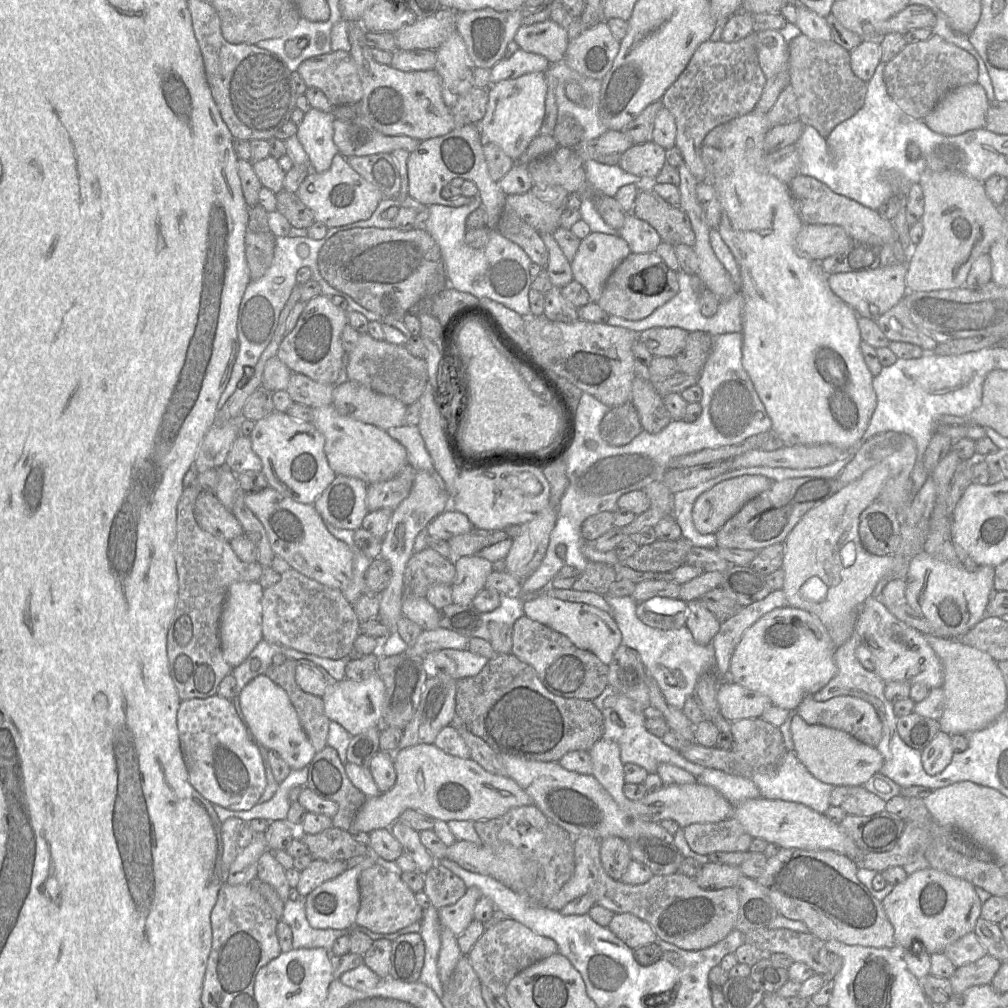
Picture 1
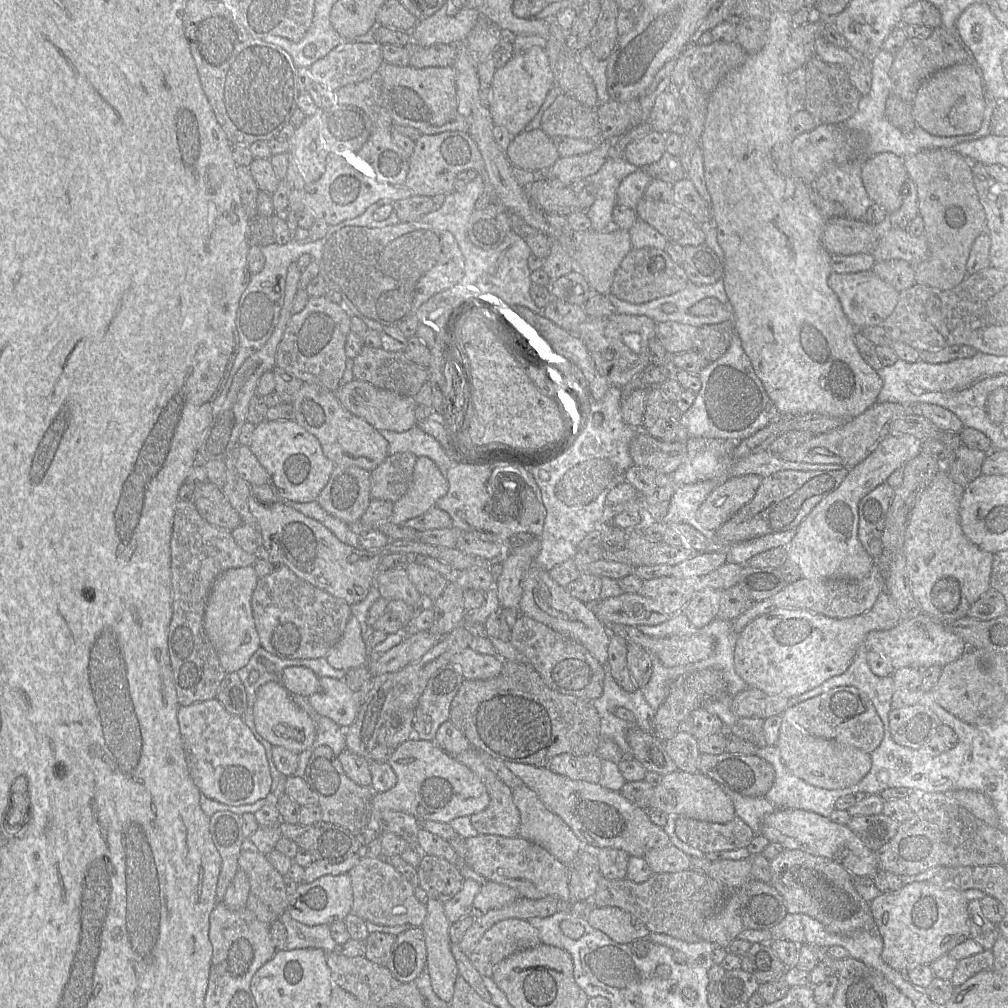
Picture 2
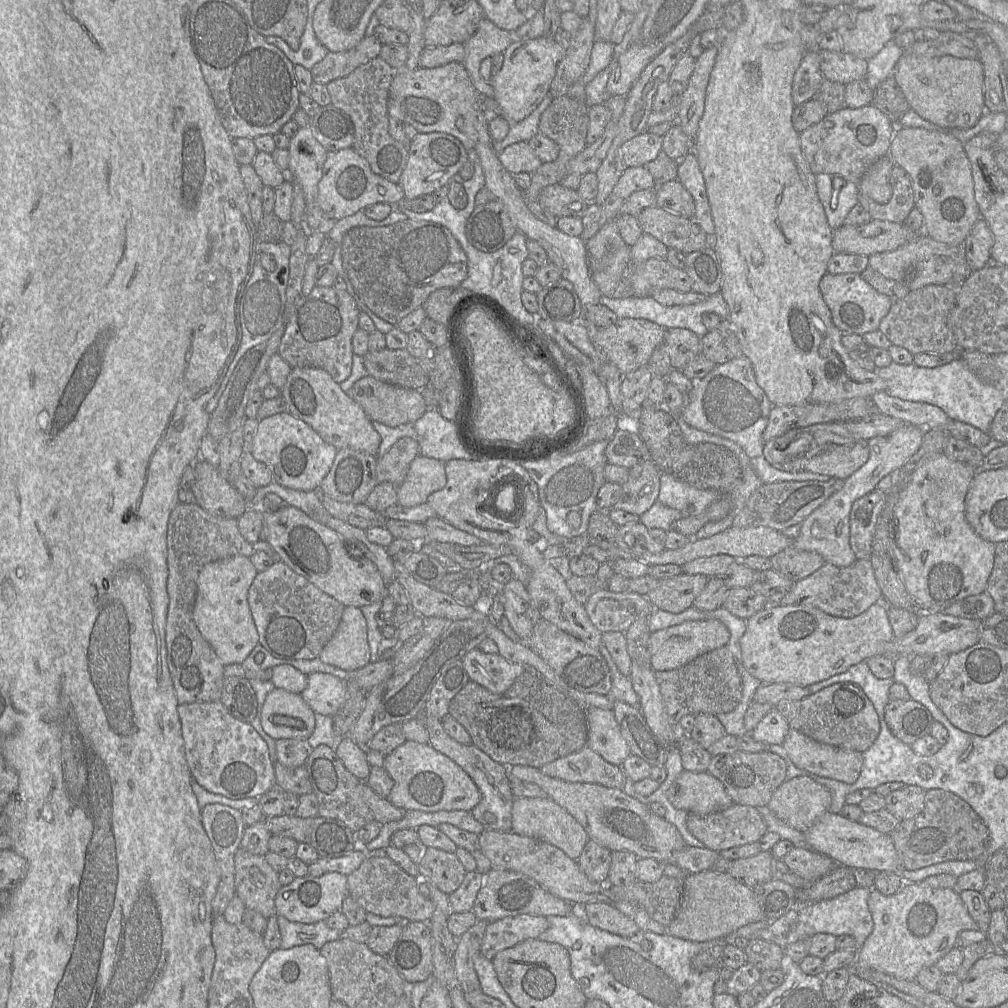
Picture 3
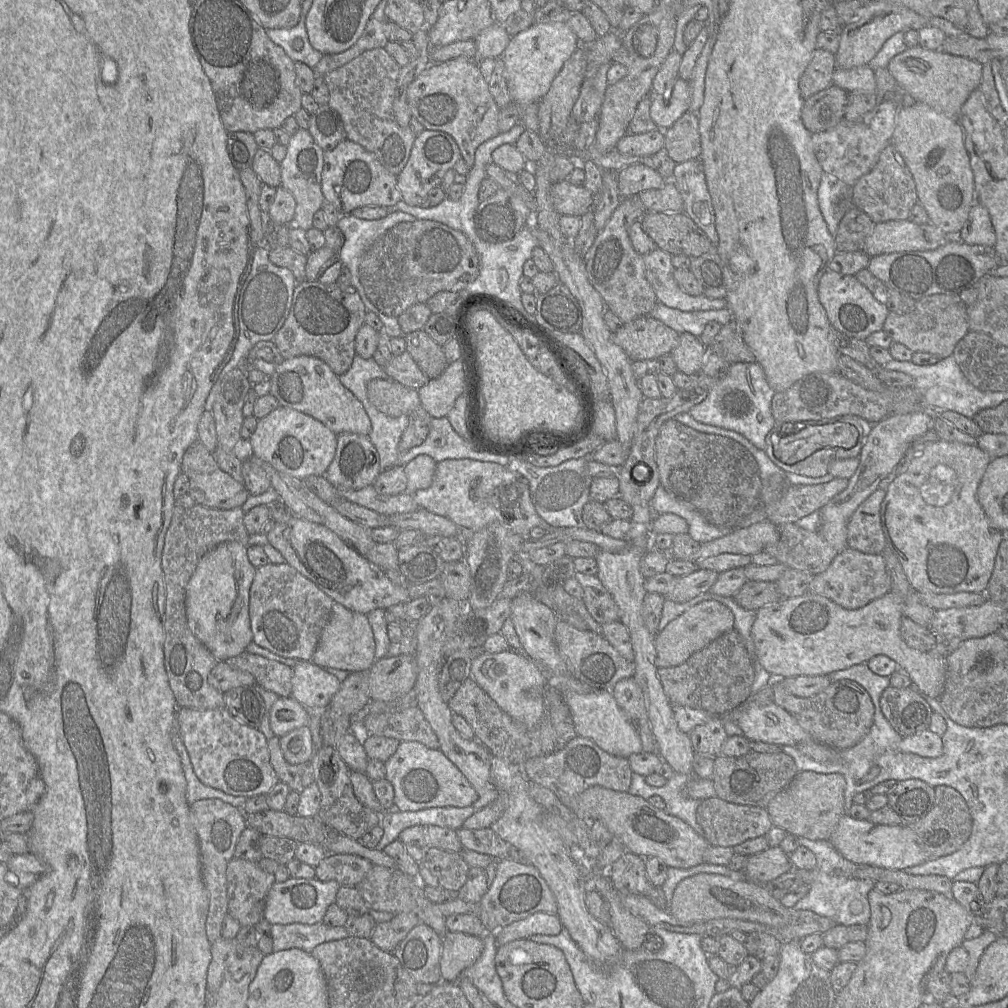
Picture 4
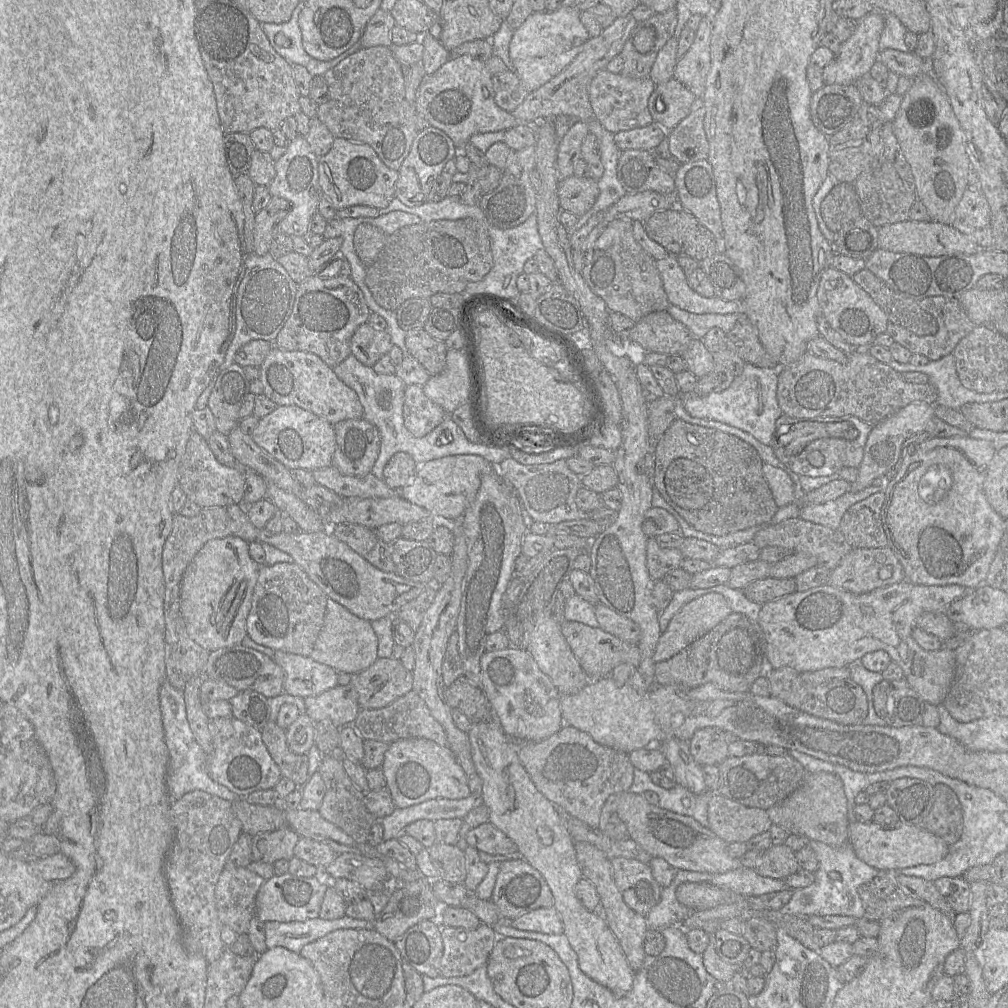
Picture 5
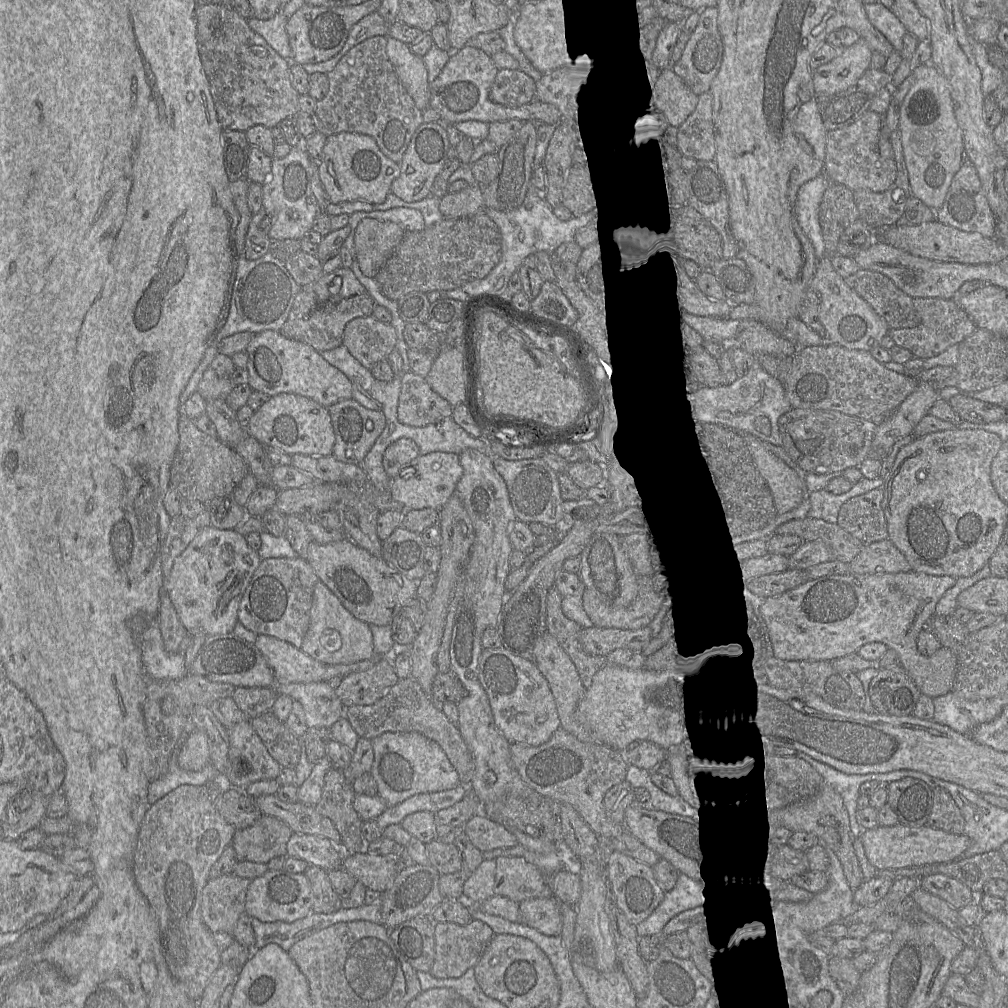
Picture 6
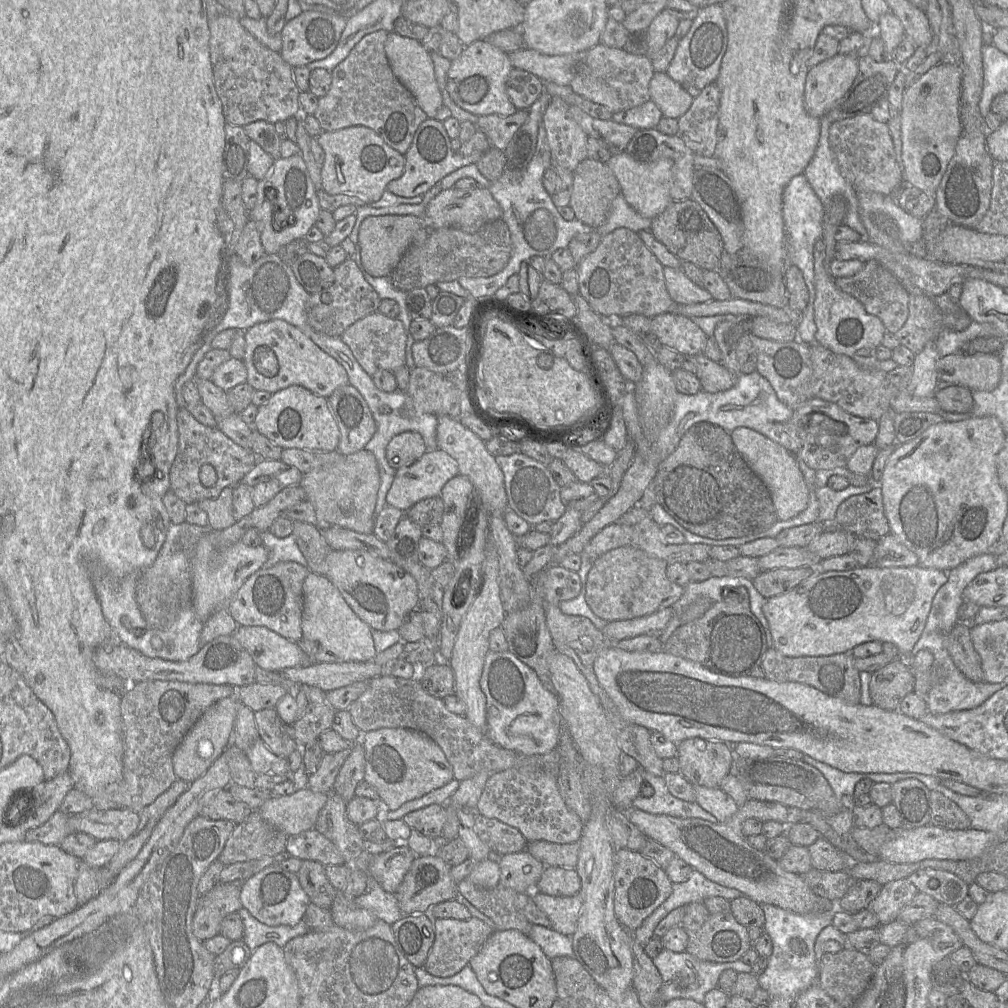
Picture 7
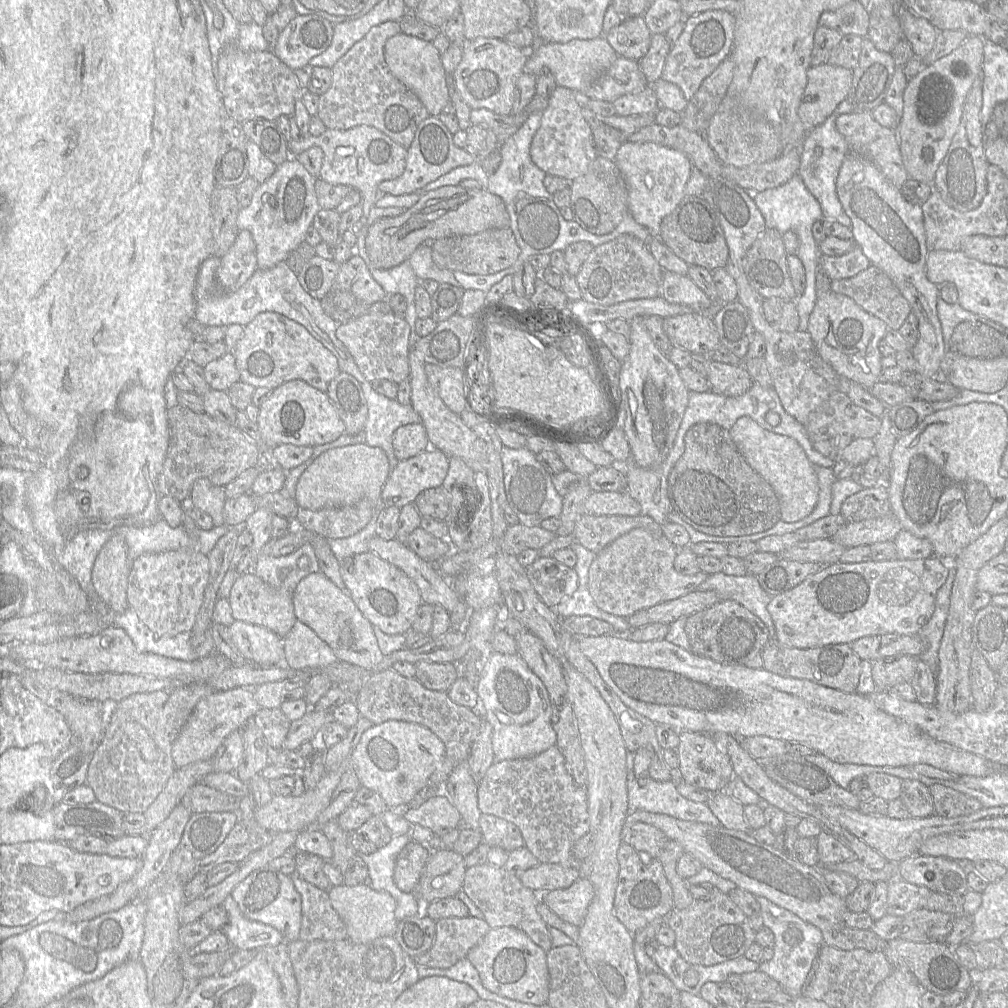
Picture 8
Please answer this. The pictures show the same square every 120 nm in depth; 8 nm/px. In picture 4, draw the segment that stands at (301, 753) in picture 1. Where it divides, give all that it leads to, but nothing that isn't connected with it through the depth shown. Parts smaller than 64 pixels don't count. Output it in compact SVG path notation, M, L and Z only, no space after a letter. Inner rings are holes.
M279 697L270 710L270 727L275 736L282 737L290 731L308 726L310 717L304 706L293 697Z

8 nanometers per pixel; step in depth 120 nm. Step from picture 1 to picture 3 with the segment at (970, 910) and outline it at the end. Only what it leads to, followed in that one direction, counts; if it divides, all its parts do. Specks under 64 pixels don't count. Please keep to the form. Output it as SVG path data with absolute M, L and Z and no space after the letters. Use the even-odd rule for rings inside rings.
M905 882L900 891L890 896L873 889L868 897L868 906L873 931L858 951L854 965L881 971L901 980L914 981L923 968L935 965L956 947L962 931L978 929L955 889Z

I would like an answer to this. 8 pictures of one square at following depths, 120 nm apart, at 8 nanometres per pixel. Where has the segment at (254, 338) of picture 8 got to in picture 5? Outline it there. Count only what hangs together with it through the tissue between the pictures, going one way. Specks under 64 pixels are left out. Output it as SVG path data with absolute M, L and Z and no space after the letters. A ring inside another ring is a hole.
M273 345L259 367L263 394L277 406L296 405L323 418L332 425L364 416L356 392L337 377L319 356L304 351L285 351Z

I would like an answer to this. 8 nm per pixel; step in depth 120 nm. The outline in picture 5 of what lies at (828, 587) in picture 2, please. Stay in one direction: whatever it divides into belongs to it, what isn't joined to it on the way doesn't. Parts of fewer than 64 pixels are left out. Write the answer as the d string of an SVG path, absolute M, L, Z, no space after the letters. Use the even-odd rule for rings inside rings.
M886 546L882 548L853 548L842 558L838 566L831 571L827 584L859 595L903 580L906 580L903 567L893 550ZM886 567L892 567L892 574L887 579L881 579L879 571L881 568Z

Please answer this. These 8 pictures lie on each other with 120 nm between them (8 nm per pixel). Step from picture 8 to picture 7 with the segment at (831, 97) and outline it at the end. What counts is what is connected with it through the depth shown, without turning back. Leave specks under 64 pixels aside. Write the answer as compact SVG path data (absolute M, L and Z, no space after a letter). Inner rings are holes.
M838 54L809 68L805 80L804 108L810 116L821 118L848 91L858 72L858 58L859 54Z

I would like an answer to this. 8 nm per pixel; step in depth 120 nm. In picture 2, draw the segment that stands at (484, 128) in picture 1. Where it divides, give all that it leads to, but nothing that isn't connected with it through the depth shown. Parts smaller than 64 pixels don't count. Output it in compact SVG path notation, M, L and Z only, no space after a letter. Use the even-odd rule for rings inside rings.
M533 46L520 54L514 54L501 68L496 69L490 87L489 114L495 126L505 129L511 138L523 132L526 125L535 117L542 106L547 92L553 85L553 72L544 49Z

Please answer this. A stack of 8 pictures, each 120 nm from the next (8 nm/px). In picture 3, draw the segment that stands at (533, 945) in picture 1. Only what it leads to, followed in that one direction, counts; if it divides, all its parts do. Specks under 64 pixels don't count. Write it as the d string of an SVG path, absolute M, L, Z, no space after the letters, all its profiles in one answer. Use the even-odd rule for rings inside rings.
M531 914L510 916L489 922L480 953L489 960L507 948L528 939L537 939L548 928L547 918Z

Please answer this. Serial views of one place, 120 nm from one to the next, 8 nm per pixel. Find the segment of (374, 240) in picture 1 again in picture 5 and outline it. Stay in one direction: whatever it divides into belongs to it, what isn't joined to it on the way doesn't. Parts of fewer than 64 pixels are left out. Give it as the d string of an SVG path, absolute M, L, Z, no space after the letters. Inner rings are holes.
M464 218L459 220L436 220L431 222L421 222L419 224L413 224L403 226L396 230L391 235L387 236L386 243L383 249L380 251L375 261L366 268L365 271L365 283L369 288L373 299L382 308L390 311L396 311L400 305L411 298L430 298L437 293L462 293L469 284L481 281L491 270L493 266L493 255L491 250L491 239L488 234L487 221L478 221L472 218Z

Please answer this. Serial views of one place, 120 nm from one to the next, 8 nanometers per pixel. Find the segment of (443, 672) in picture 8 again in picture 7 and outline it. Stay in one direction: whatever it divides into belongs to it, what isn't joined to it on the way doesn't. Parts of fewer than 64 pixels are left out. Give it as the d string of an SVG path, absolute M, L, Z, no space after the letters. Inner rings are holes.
M437 661L420 667L418 678L427 693L435 698L444 699L455 694L455 676L447 662Z

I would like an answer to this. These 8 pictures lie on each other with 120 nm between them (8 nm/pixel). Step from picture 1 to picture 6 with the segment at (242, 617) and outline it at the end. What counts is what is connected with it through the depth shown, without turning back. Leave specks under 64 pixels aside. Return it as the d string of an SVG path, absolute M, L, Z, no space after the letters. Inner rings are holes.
M213 526L203 528L175 559L171 573L165 581L165 588L186 630L191 635L199 632L208 636L232 633L238 622L240 601L260 562L258 552L249 547L244 535L233 529L218 529Z

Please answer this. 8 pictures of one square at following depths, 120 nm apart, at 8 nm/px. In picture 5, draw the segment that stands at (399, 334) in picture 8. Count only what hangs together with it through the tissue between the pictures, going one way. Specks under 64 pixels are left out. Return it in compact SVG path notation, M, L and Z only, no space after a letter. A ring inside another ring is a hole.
M370 323L361 324L354 332L351 338L352 354L365 366L373 367L373 365L385 354L389 354L393 343L389 333L385 330L374 328Z

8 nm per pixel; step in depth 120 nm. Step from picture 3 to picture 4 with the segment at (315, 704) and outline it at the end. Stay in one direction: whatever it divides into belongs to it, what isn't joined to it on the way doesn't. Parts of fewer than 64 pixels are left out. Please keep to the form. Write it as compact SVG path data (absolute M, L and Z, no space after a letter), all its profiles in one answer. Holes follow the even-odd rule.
M300 661L292 667L291 697L303 706L326 709L341 686L339 679L312 661Z

